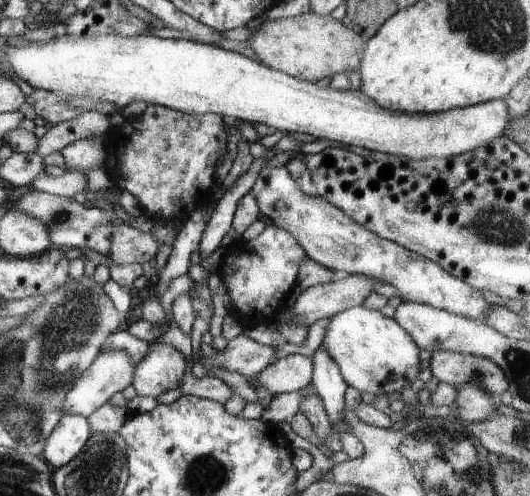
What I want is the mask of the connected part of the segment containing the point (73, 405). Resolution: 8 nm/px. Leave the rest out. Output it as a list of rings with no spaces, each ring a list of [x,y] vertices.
[[[101,351],[92,365],[84,371],[82,377],[78,377],[72,385],[72,389],[66,393],[64,403],[62,403],[62,414],[74,413],[74,415],[84,415],[88,417],[94,413],[101,405],[104,405],[117,391],[123,391],[126,387],[130,387],[134,383],[134,373],[136,373],[136,365],[130,359],[130,355],[126,351]]]

